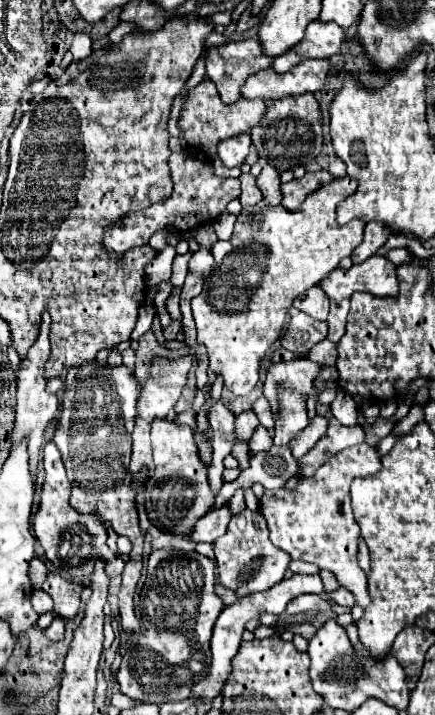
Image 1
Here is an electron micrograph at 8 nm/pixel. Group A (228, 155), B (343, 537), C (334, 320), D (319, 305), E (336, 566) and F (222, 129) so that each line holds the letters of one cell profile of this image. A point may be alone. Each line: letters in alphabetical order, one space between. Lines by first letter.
A
B E
C
D
F

